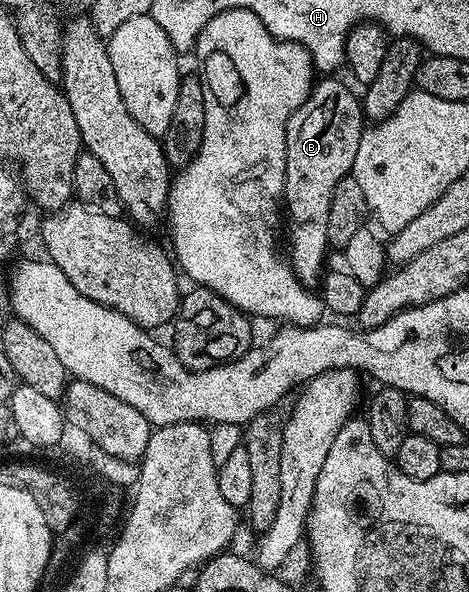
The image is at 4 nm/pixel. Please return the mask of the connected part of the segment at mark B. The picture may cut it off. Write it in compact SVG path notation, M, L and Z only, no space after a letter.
M320 79L312 86L312 93L290 115L286 127L286 175L284 195L286 225L292 240L290 264L296 278L305 287L312 287L325 272L324 256L330 252L326 235L326 218L330 215L330 195L344 177L351 174L354 155L366 128L362 101L340 81Z

